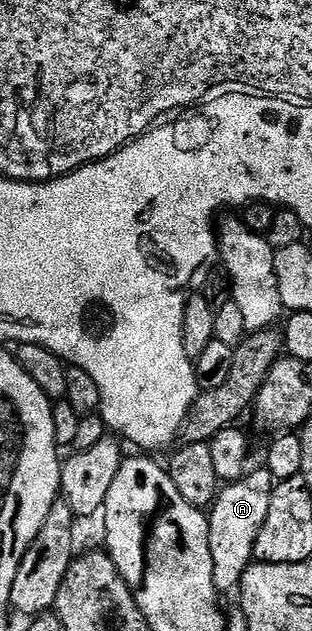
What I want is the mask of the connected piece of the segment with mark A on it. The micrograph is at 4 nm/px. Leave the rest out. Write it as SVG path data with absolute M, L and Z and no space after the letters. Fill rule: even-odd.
M253 467L238 481L228 482L213 500L207 516L213 578L218 594L225 595L232 589L234 592L240 586L249 566L254 564L255 539L259 539L259 531L263 531L263 522L267 520L267 510L271 507L274 484L269 469Z

